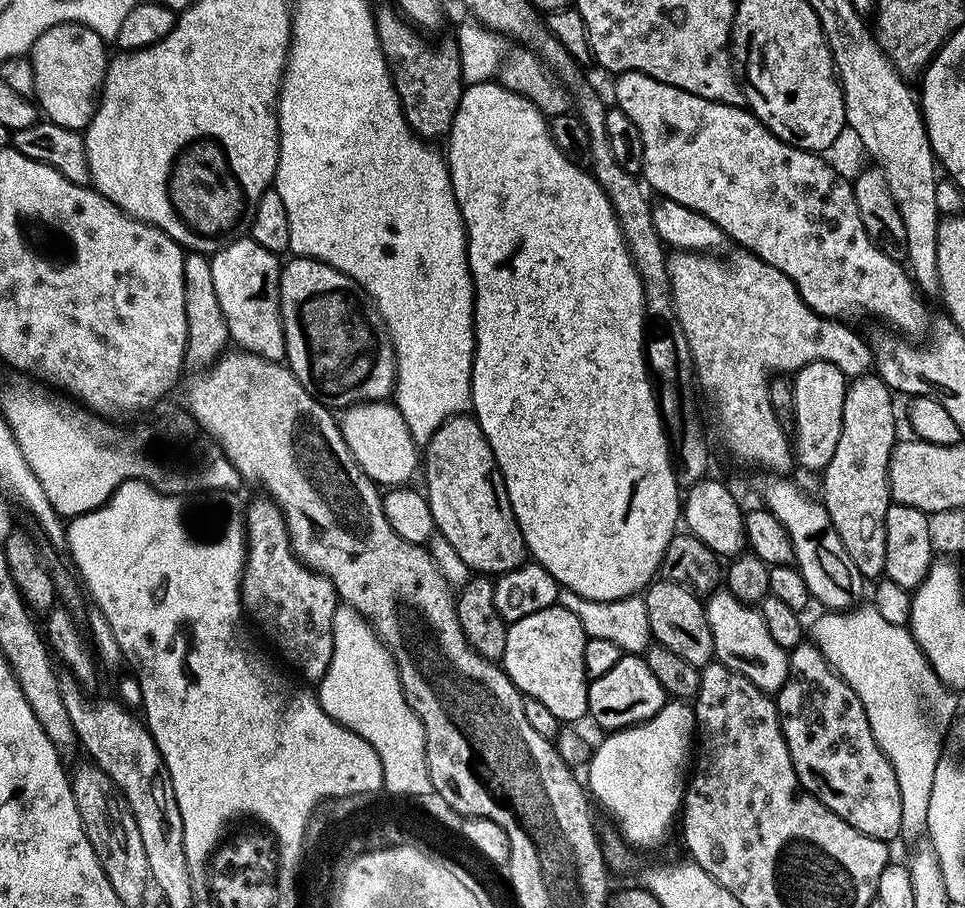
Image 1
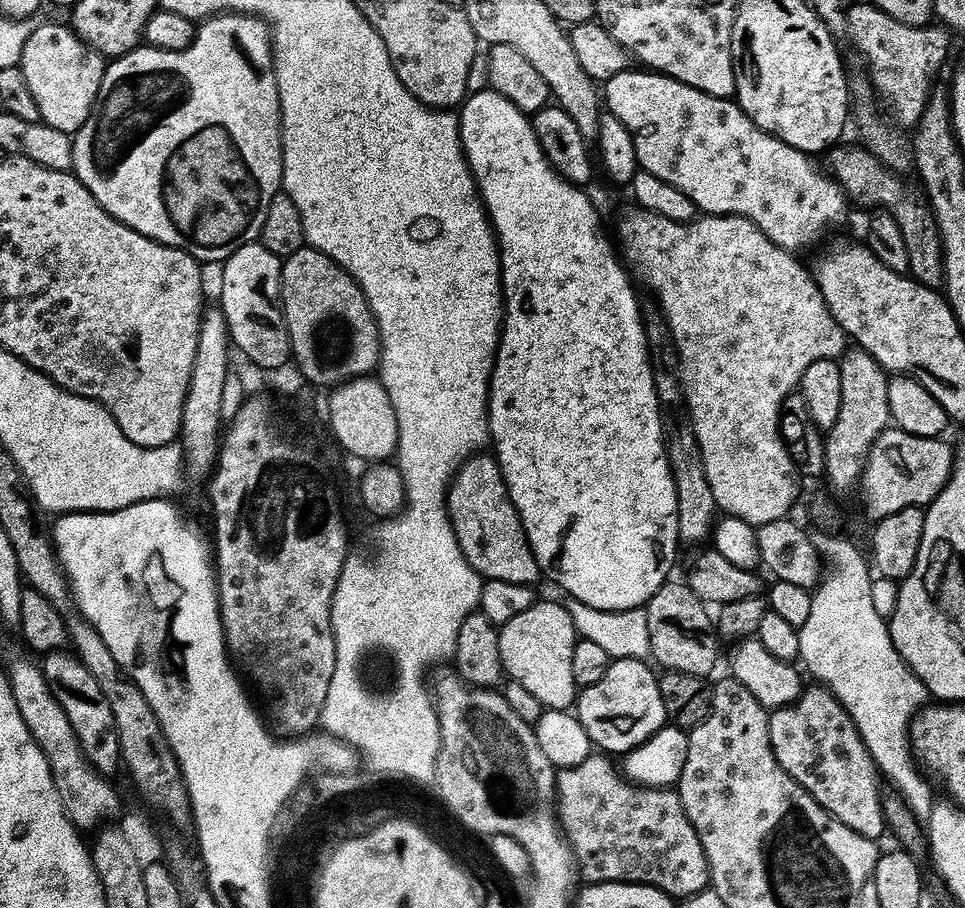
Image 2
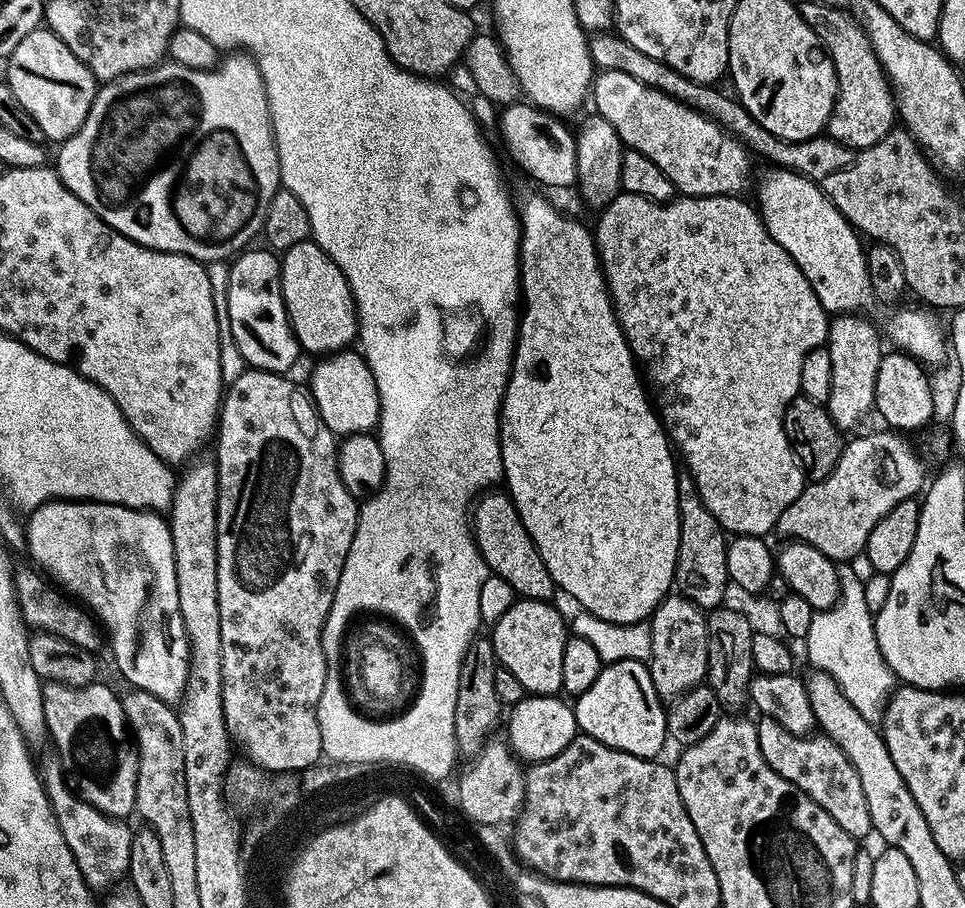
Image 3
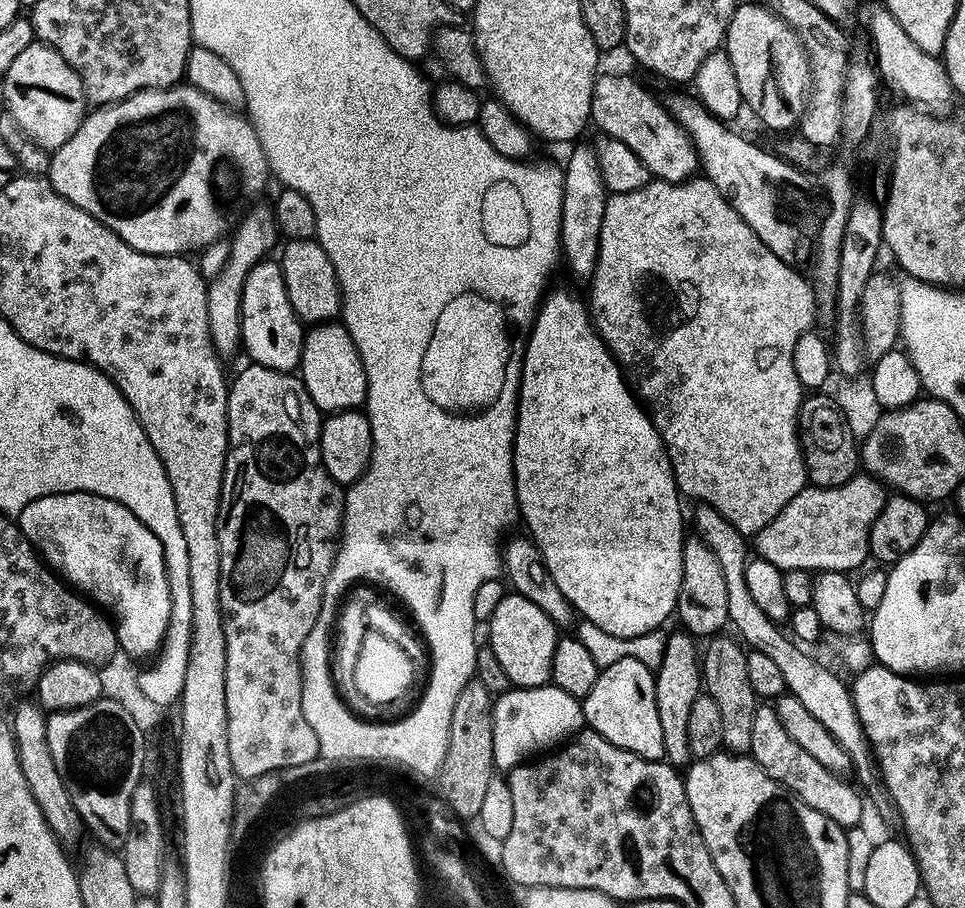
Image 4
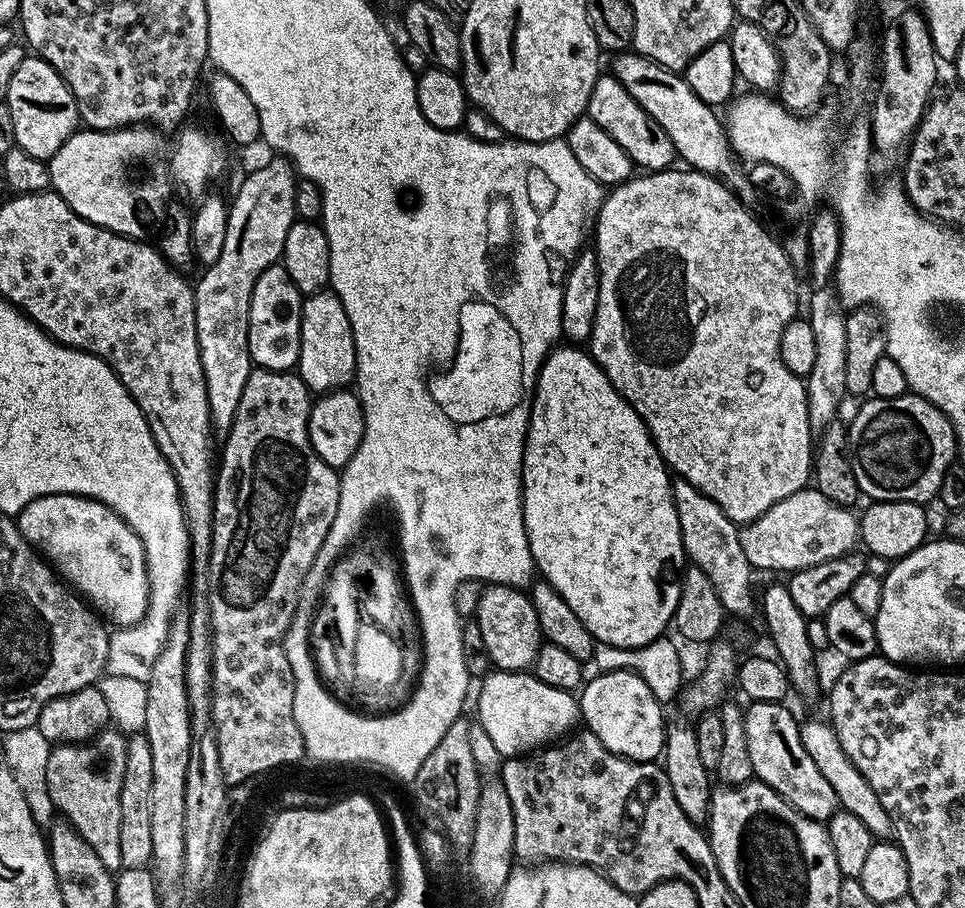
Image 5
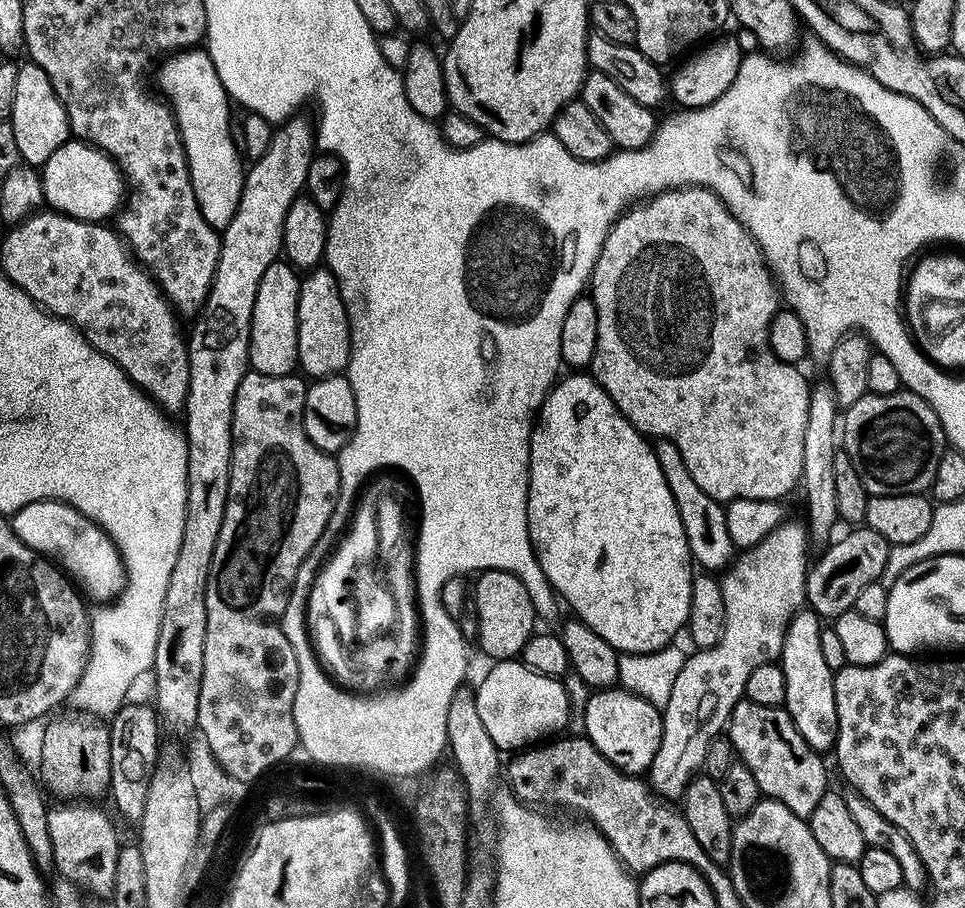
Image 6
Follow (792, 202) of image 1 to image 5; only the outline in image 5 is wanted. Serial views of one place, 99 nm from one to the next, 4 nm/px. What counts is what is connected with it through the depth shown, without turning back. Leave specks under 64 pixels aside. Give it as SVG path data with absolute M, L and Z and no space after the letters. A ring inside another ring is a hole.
M601 74L598 82L594 82L594 94L590 94L586 114L598 122L598 126L602 126L602 130L606 130L606 134L610 134L610 138L622 146L622 150L626 150L637 169L661 172L663 168L673 167L677 154L670 142L670 134L666 134L666 130L662 130L662 126L658 126L658 122L654 122L646 110L642 110L638 101L630 96L630 90L626 90L626 86L622 86L615 76Z

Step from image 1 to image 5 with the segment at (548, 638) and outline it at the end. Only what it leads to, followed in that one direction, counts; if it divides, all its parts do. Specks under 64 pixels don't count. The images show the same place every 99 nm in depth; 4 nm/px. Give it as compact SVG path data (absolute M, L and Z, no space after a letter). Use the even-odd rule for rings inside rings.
M488 584L480 593L474 618L482 626L482 638L493 665L501 672L531 669L542 643L538 614L531 599L519 587L510 584Z

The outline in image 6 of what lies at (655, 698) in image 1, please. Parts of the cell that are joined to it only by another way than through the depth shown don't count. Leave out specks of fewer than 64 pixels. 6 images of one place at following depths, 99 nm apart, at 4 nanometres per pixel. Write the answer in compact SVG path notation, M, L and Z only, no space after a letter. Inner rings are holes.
M617 686L593 691L588 701L582 705L582 712L584 712L583 735L619 772L647 773L660 745L661 709L655 708L641 696L626 692Z

